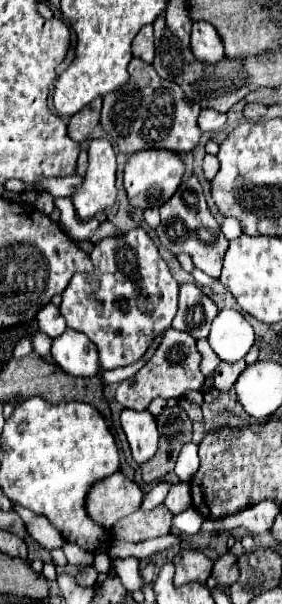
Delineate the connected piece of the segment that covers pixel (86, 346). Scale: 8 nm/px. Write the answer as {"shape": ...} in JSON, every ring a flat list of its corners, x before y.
{"shape":[[71,328,53,338,51,356,71,376,93,376,99,372,95,344,85,334]]}

